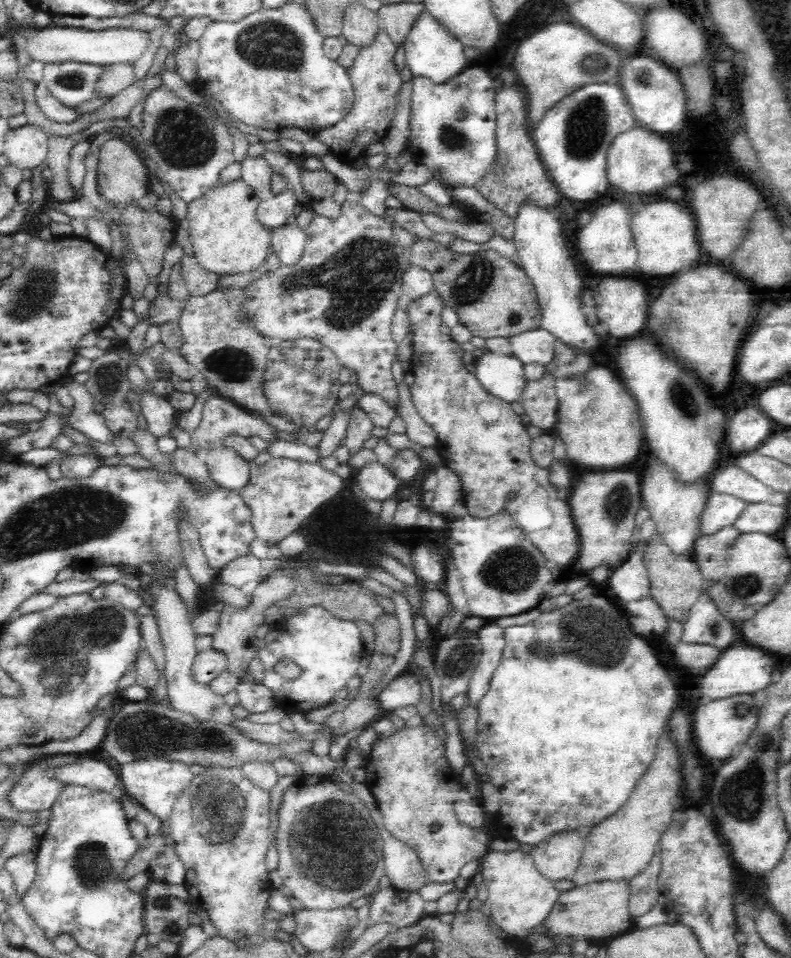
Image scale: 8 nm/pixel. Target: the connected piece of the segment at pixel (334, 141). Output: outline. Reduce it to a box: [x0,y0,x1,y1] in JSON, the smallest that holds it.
[314,26,403,165]

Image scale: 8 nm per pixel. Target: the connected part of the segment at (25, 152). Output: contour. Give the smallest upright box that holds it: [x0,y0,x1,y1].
[3,123,49,170]

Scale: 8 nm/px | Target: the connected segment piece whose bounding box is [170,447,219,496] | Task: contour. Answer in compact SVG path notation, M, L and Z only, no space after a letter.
M180 447L172 452L170 457L174 459L174 472L189 482L198 496L206 496L218 488L219 484L212 480L202 457L194 456L185 448Z

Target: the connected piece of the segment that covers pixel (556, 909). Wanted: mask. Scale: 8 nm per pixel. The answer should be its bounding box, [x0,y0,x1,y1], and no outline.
[542,881,633,939]

